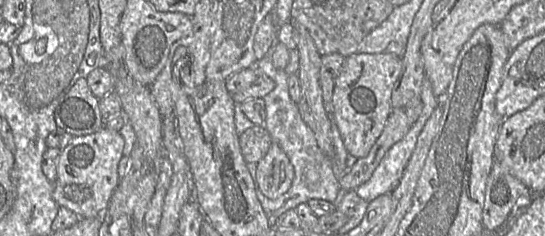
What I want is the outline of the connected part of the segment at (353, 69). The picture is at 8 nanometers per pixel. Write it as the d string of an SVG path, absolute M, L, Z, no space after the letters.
M382 52L345 57L343 68L335 81L332 97L333 116L348 153L366 157L381 135L393 109L392 91L403 70L401 57Z

